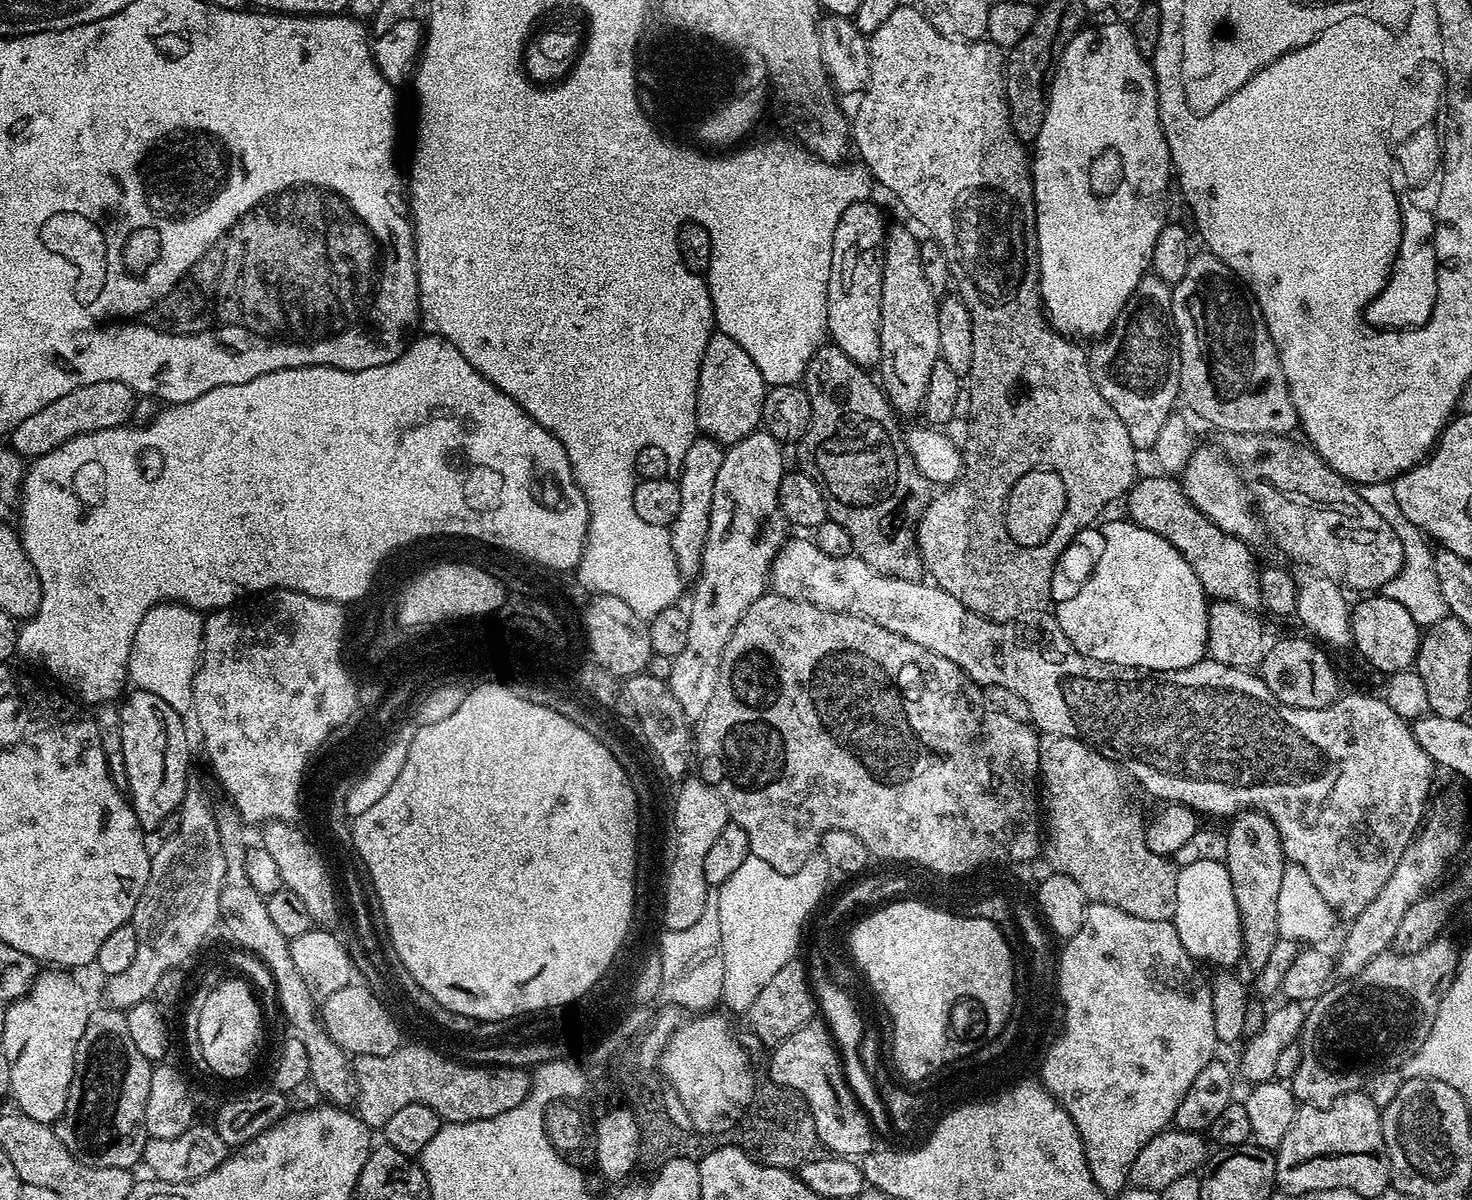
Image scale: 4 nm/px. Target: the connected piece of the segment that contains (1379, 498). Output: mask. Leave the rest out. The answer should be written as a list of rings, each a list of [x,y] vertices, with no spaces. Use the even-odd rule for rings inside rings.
[[[1391,483],[1361,484],[1358,488],[1358,496],[1370,506],[1374,506],[1374,510],[1382,514],[1382,518],[1386,518],[1386,522],[1392,527],[1392,532],[1402,542],[1404,564],[1400,568],[1400,573],[1384,584],[1383,595],[1389,596],[1391,600],[1402,602],[1402,606],[1406,606],[1410,618],[1414,618],[1416,624],[1421,626],[1437,624],[1449,615],[1449,610],[1446,606],[1446,599],[1442,596],[1442,590],[1439,588],[1438,574],[1435,573],[1433,545],[1425,538],[1420,528],[1414,526],[1414,522],[1410,522],[1406,514],[1402,514],[1398,506],[1398,498],[1394,498]]]

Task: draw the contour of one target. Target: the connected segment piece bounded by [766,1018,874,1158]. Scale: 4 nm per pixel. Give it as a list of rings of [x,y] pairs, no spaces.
[[[813,1018],[801,1028],[794,1030],[792,1034],[781,1040],[779,1044],[771,1049],[772,1057],[766,1064],[768,1076],[774,1083],[781,1084],[782,1087],[792,1088],[808,1104],[810,1114],[814,1118],[814,1126],[817,1127],[817,1138],[819,1143],[827,1149],[829,1153],[843,1156],[845,1158],[862,1158],[870,1151],[873,1151],[874,1131],[867,1114],[856,1100],[854,1093],[848,1088],[844,1078],[844,1071],[841,1068],[840,1053],[833,1043],[832,1036],[828,1032],[828,1027],[820,1018]]]

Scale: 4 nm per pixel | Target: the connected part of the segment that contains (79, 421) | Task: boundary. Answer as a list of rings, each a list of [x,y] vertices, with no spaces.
[[[90,382],[90,386],[78,386],[70,394],[62,394],[62,398],[54,398],[38,414],[30,414],[30,418],[22,418],[18,426],[10,433],[10,447],[22,458],[35,458],[57,448],[74,436],[83,432],[97,432],[107,428],[123,428],[128,419],[136,416],[138,394],[129,384],[118,382]]]

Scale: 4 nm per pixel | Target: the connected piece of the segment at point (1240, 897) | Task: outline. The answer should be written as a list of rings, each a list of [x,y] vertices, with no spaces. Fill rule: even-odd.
[[[1248,808],[1233,817],[1230,830],[1227,829],[1227,848],[1224,863],[1231,876],[1232,889],[1234,890],[1235,902],[1239,908],[1240,925],[1243,930],[1243,942],[1245,948],[1244,962],[1252,966],[1254,970],[1266,964],[1275,942],[1280,935],[1277,930],[1277,900],[1278,891],[1282,888],[1282,874],[1286,857],[1284,847],[1281,845],[1280,831],[1278,831],[1272,818],[1257,809]]]

